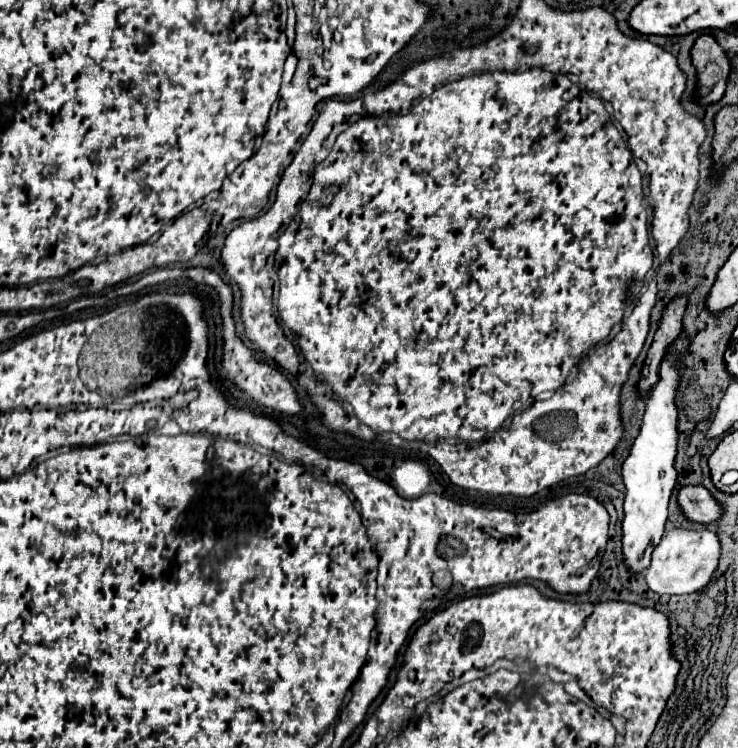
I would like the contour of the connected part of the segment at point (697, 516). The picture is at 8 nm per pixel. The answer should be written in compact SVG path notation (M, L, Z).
M680 486L676 498L684 518L690 522L708 524L720 516L720 504L702 486Z

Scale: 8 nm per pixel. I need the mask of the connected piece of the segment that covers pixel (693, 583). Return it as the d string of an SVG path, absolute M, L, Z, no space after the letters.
M670 530L652 552L652 564L642 572L656 594L692 594L702 590L714 574L720 558L718 536L710 530Z

